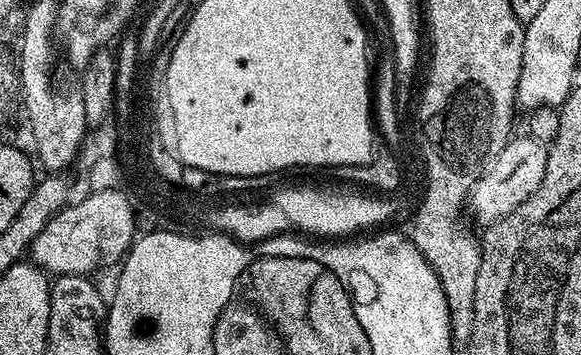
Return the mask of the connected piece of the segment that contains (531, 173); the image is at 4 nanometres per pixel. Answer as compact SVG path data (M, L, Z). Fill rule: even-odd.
M523 137L511 138L501 144L502 152L495 154L489 160L486 170L475 180L470 190L468 211L482 222L489 225L508 217L512 209L516 209L540 189L540 181L544 181L544 169L546 168L547 148L537 143L534 139Z

